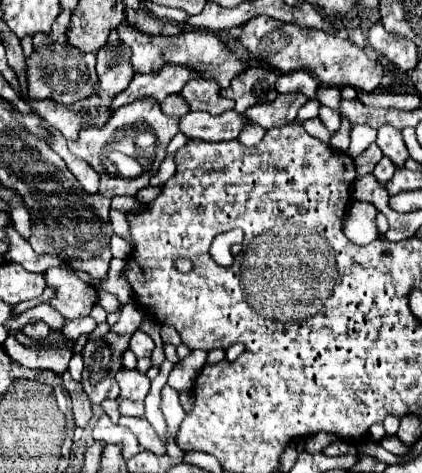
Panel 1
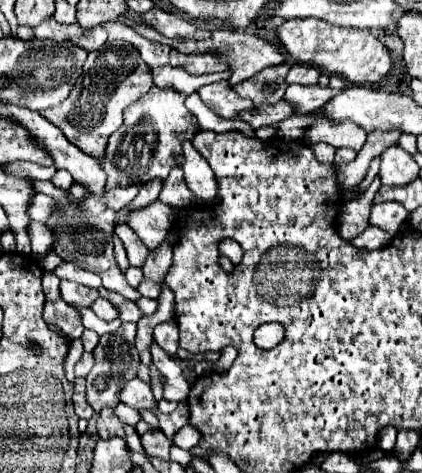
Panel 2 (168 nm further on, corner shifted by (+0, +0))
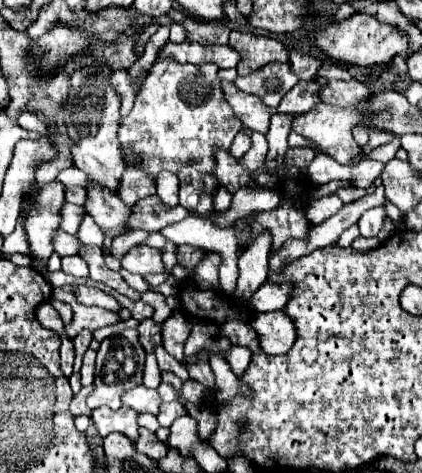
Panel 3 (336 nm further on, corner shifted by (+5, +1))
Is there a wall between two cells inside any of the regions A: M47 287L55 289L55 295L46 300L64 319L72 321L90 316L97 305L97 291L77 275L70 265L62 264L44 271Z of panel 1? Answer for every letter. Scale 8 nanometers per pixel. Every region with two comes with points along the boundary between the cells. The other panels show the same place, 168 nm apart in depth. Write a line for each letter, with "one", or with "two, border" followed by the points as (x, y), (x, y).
A: one

